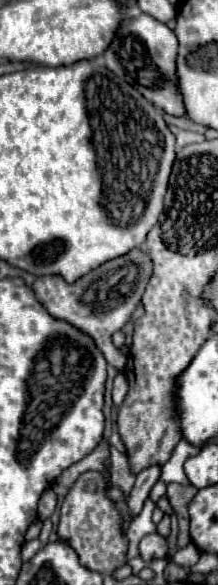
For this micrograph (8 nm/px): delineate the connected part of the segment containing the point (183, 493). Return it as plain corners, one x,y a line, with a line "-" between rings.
179,483
167,485
167,497
169,497
169,501
171,501
171,505
173,505
173,509
181,521
189,523
187,505
195,495
197,495
197,489
193,485
179,485

